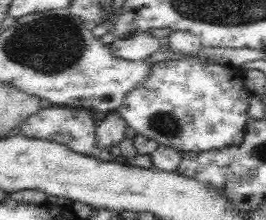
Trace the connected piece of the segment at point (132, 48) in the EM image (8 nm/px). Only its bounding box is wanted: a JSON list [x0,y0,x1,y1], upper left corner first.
[109,31,161,61]

